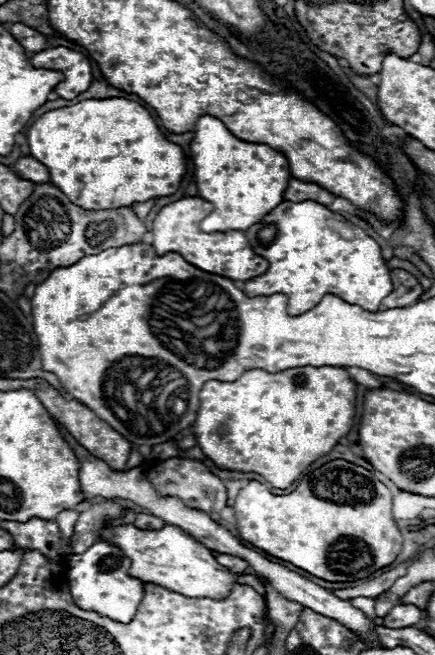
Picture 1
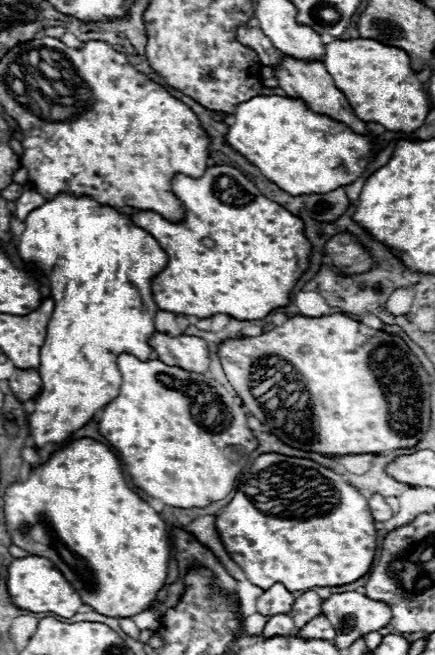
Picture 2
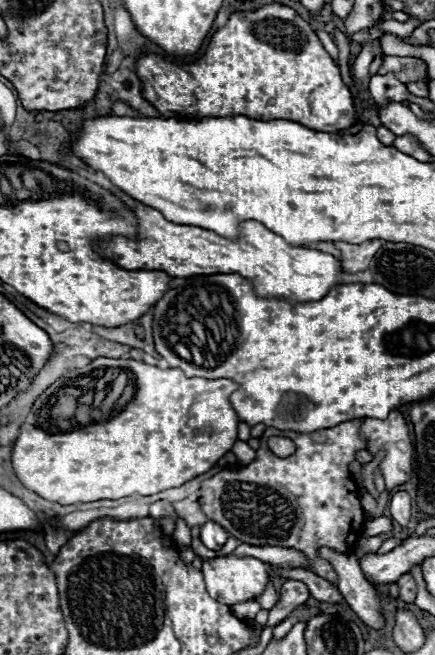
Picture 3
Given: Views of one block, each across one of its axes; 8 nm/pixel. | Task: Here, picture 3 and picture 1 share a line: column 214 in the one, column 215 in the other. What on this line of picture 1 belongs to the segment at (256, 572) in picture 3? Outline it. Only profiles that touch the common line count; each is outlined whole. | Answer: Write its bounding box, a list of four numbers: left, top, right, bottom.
[112,526,236,600]

